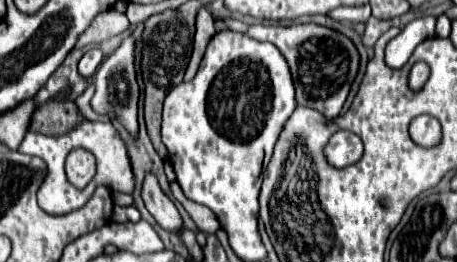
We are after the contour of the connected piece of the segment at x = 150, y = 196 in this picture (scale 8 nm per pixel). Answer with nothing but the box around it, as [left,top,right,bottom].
[141,173,183,233]

